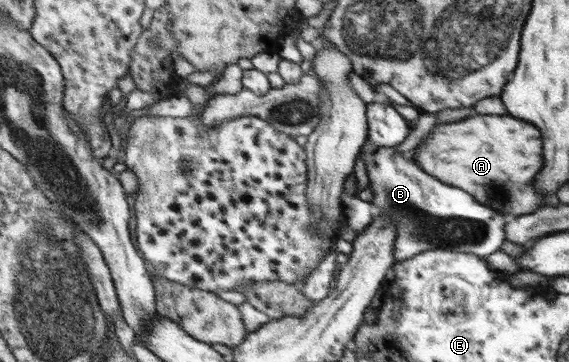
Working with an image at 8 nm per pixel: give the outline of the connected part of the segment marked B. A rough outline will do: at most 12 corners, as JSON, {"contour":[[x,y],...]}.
{"contour":[[366,144],[370,202],[397,263],[440,248],[486,257],[500,212],[394,147]]}

